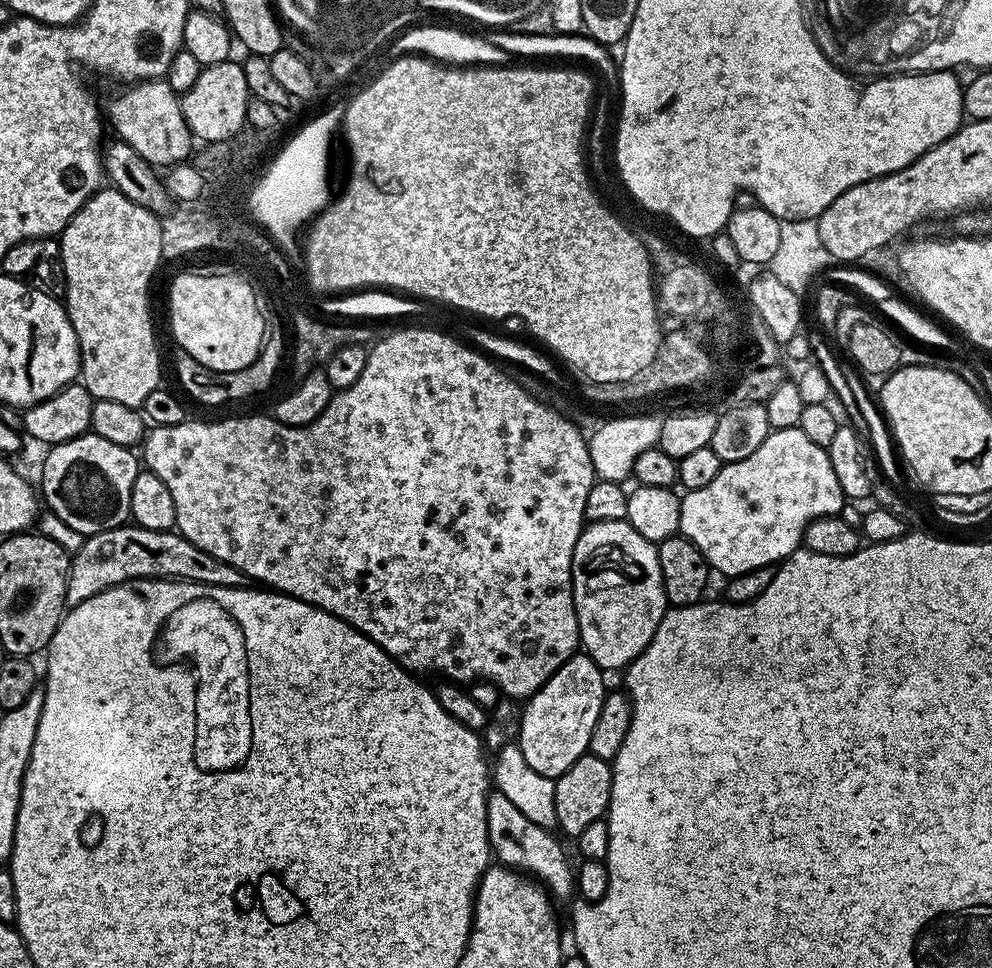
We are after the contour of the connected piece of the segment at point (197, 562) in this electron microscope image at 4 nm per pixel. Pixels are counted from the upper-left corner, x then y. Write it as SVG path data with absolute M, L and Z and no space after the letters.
M127 524L87 537L73 553L68 568L67 605L81 604L104 589L138 579L185 579L223 588L245 587L248 582L238 569L198 549L175 531L152 531Z

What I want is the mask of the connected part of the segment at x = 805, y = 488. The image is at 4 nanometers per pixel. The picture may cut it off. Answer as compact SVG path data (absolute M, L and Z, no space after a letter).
M799 426L794 428L777 428L769 431L768 436L762 442L762 446L758 446L758 450L754 450L754 454L750 454L750 458L742 458L742 462L724 464L721 467L718 478L714 478L714 482L709 482L708 485L701 488L685 491L680 496L679 535L686 537L690 542L694 542L694 546L698 546L698 550L702 550L702 554L708 560L709 569L716 571L717 568L722 574L721 577L727 578L738 574L746 574L755 568L776 566L787 560L793 552L801 547L808 524L823 516L839 516L840 511L844 509L845 503L846 497L842 486L838 486L838 477L834 474L834 466L830 466L828 449L810 442L810 438L806 438L806 434L802 434Z

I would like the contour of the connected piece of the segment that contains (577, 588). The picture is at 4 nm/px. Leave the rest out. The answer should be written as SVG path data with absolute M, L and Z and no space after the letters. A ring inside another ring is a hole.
M615 520L614 522L594 522L588 524L584 531L581 532L578 542L576 543L576 556L578 562L572 566L572 597L574 598L574 606L576 607L576 617L578 618L578 626L580 627L580 642L583 651L594 661L602 670L608 668L627 669L630 662L634 662L634 658L638 658L638 654L642 654L642 650L646 650L646 646L650 646L650 638L654 638L654 630L658 630L658 622L662 622L665 612L668 611L670 605L664 587L662 586L662 566L658 566L658 550L656 544L651 540L642 538L642 534L638 534L638 530L634 530L634 526L630 526L627 520ZM615 556L621 556L626 563L632 568L623 568L620 564L615 564L612 559Z

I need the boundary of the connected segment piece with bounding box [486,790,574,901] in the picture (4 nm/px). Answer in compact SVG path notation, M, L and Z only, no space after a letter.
M492 790L489 791L486 802L486 830L488 831L488 846L493 857L496 856L505 868L515 868L523 872L539 883L557 901L564 900L574 892L574 864L568 861L564 848L552 837L553 833L547 828L534 826L506 794Z

